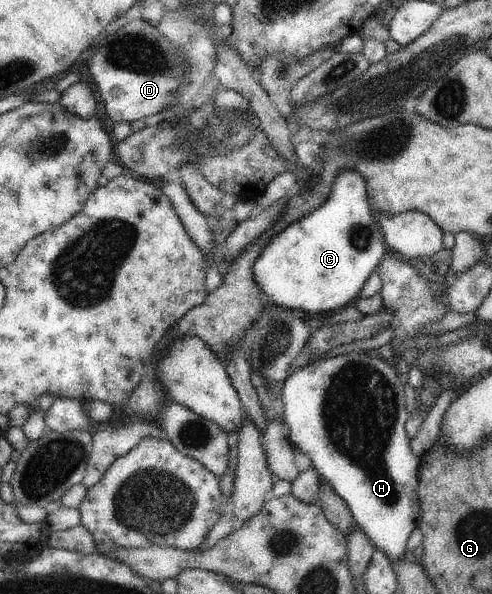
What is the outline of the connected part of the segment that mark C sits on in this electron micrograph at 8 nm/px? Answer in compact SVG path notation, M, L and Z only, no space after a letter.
M345 168L336 175L332 183L328 198L317 209L275 234L256 257L256 263L252 267L253 277L270 304L319 315L333 313L335 309L338 311L347 307L347 303L355 297L359 297L369 275L390 254L383 230L370 209L366 181L361 173L353 168Z

